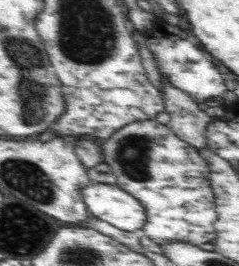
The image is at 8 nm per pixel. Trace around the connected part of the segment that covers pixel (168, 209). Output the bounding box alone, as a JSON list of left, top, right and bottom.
[100,119,217,247]

